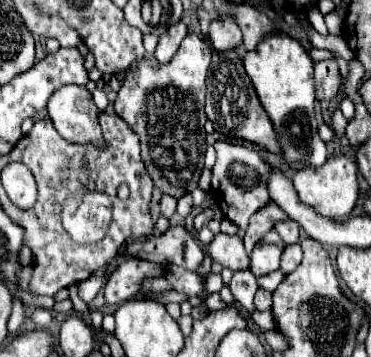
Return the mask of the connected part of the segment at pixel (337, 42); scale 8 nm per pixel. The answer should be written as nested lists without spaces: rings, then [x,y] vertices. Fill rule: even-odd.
[[[303,23],[301,26],[307,36],[310,46],[313,48],[336,52],[346,62],[350,62],[353,59],[354,54],[348,47],[347,42],[343,36],[334,36],[331,34],[322,36],[315,31],[310,23]]]

